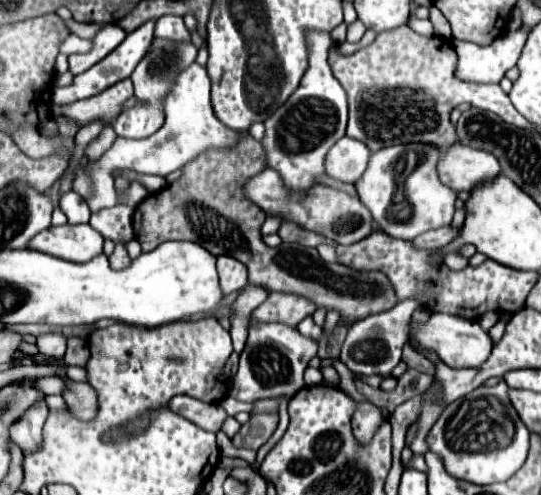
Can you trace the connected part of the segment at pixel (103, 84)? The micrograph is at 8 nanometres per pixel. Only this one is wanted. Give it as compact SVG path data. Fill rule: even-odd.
M147 22L143 26L139 26L137 30L129 32L127 38L123 40L123 44L119 44L119 48L115 48L115 52L111 52L109 56L105 56L105 60L101 60L99 64L95 64L93 68L89 68L87 72L79 74L73 78L73 82L65 88L61 86L53 86L51 88L51 102L63 102L63 104L71 104L71 102L77 102L77 100L83 100L83 98L91 98L99 92L103 92L105 88L117 84L119 80L125 80L131 76L131 72L135 70L135 66L141 62L141 58L147 54L147 48L151 46L151 40L153 40L153 26L155 22Z

